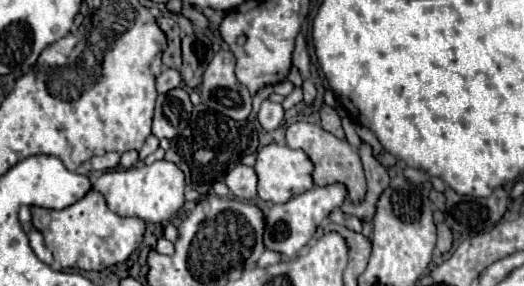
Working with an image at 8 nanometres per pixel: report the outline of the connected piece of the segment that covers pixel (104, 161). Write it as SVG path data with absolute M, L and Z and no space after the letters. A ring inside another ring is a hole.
M104 153L104 155L98 155L98 157L90 159L90 163L92 163L94 171L108 171L108 169L118 167L120 153Z

